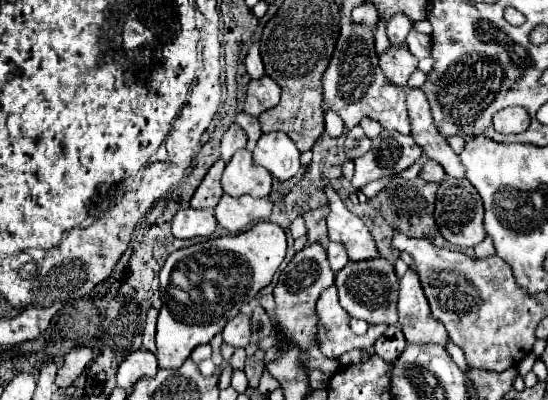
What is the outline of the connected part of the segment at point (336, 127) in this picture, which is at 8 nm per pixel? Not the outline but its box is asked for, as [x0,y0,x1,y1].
[326,110,344,138]

